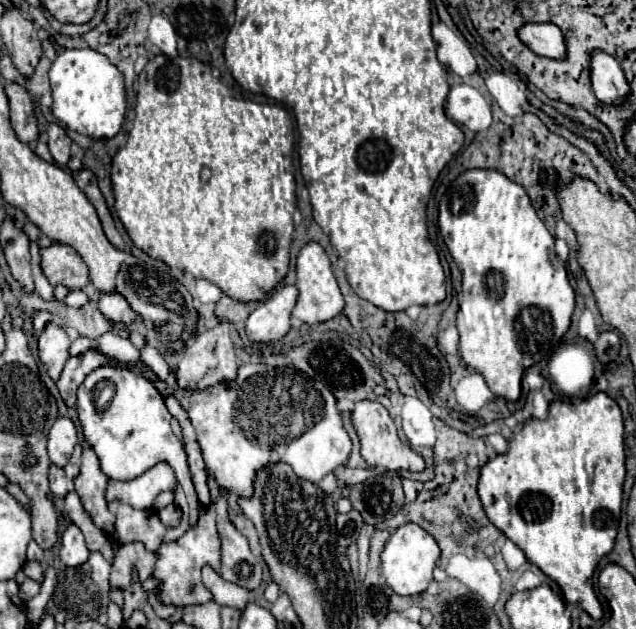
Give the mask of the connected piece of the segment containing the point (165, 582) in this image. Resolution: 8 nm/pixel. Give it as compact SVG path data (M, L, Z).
M209 503L207 507L199 505L199 521L195 527L189 527L183 537L177 541L161 543L157 549L157 563L153 577L159 581L159 593L157 599L163 605L175 605L175 607L189 607L189 605L203 605L213 599L211 591L201 581L201 569L209 565L215 571L221 569L221 541L217 531L217 517L215 517L215 505Z

